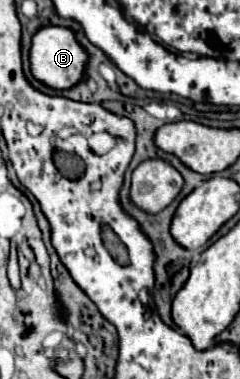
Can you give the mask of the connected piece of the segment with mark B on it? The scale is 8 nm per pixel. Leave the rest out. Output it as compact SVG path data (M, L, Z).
M49 25L39 29L33 35L33 45L31 45L31 73L35 79L41 83L53 87L53 89L71 89L77 83L83 81L85 69L87 69L89 53L85 47L75 39L73 29L69 27L57 27Z

